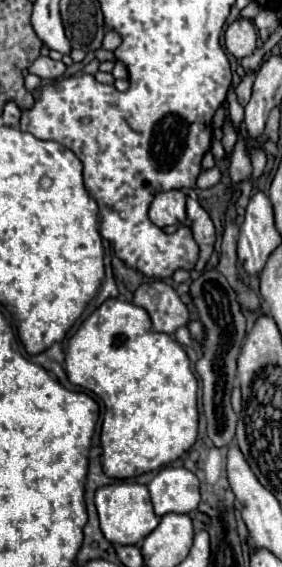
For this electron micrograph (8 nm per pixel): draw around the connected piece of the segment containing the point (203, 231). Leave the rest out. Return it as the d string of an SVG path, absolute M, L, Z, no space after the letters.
M187 197L186 212L187 217L192 220L194 240L200 246L200 264L206 264L206 260L214 250L214 224L206 214L206 210L194 198Z

